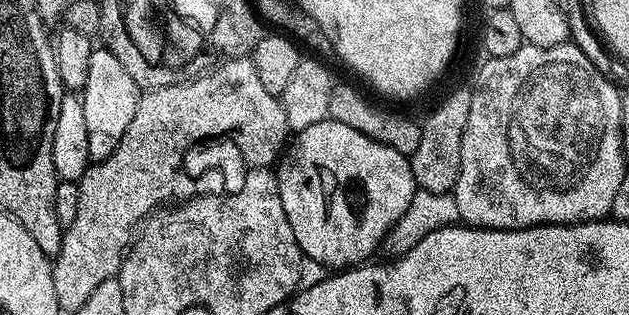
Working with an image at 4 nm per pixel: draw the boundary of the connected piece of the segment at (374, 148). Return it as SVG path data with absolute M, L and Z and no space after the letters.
M328 119L300 130L288 142L275 172L287 223L291 223L291 231L295 231L295 243L299 243L304 256L315 259L315 263L329 271L344 271L368 262L372 258L369 256L382 248L390 227L407 211L407 203L411 203L418 190L410 158L395 151L395 147L367 139L367 135L355 131L355 127Z

